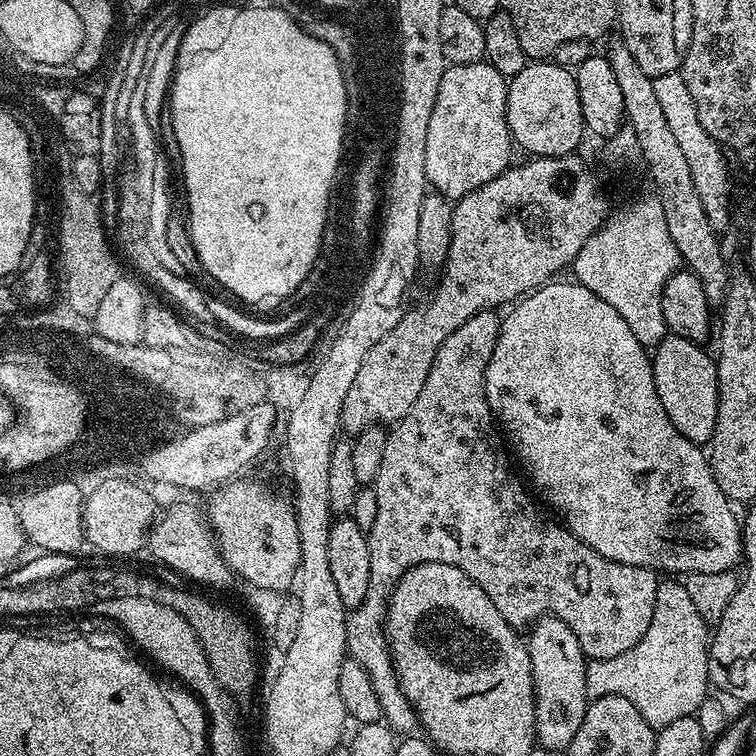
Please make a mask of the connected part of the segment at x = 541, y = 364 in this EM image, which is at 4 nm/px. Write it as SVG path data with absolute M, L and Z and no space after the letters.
M549 282L543 288L537 288L535 292L528 293L511 309L512 313L507 317L506 315L500 321L500 333L498 334L498 342L494 346L494 350L490 354L490 362L486 366L486 382L484 389L486 390L486 398L488 399L488 406L492 409L493 417L498 421L499 427L512 439L512 444L516 447L515 459L521 460L524 463L524 468L528 471L528 476L532 479L532 484L561 512L563 523L571 528L578 539L586 542L586 546L590 546L594 550L598 550L598 554L602 554L602 558L610 558L614 562L622 562L630 566L642 566L643 568L650 568L659 570L664 574L689 574L697 572L698 574L718 574L719 572L731 572L736 568L735 564L741 563L744 554L744 537L742 535L742 524L732 513L733 505L730 503L728 496L718 486L718 482L714 478L711 466L708 465L708 457L705 449L701 445L690 442L682 434L678 434L678 430L674 426L674 422L670 422L670 414L666 414L666 410L662 410L662 398L658 398L658 390L654 387L654 374L652 373L652 357L649 349L642 346L642 342L638 342L638 338L634 338L630 326L626 326L626 322L618 314L618 310L614 310L614 306L610 306L606 302L602 302L602 298L598 298L598 294L594 294L590 290L586 290L586 286L569 282L569 284L556 284L560 282Z

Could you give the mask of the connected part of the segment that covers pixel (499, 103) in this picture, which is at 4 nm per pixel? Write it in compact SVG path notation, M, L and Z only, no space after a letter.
M487 62L478 64L448 64L438 86L438 99L434 102L434 114L430 114L430 130L426 134L426 178L439 195L453 202L466 194L486 186L498 174L513 163L514 141L508 129L506 98L508 80Z

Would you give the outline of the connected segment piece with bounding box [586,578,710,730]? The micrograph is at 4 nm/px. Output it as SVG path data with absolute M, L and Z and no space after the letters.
M676 578L661 579L656 585L654 618L650 618L646 634L626 654L588 660L586 690L592 700L603 696L626 698L650 727L665 728L670 722L678 722L678 718L695 716L702 698L709 695L709 643L710 624L694 606L684 582Z

